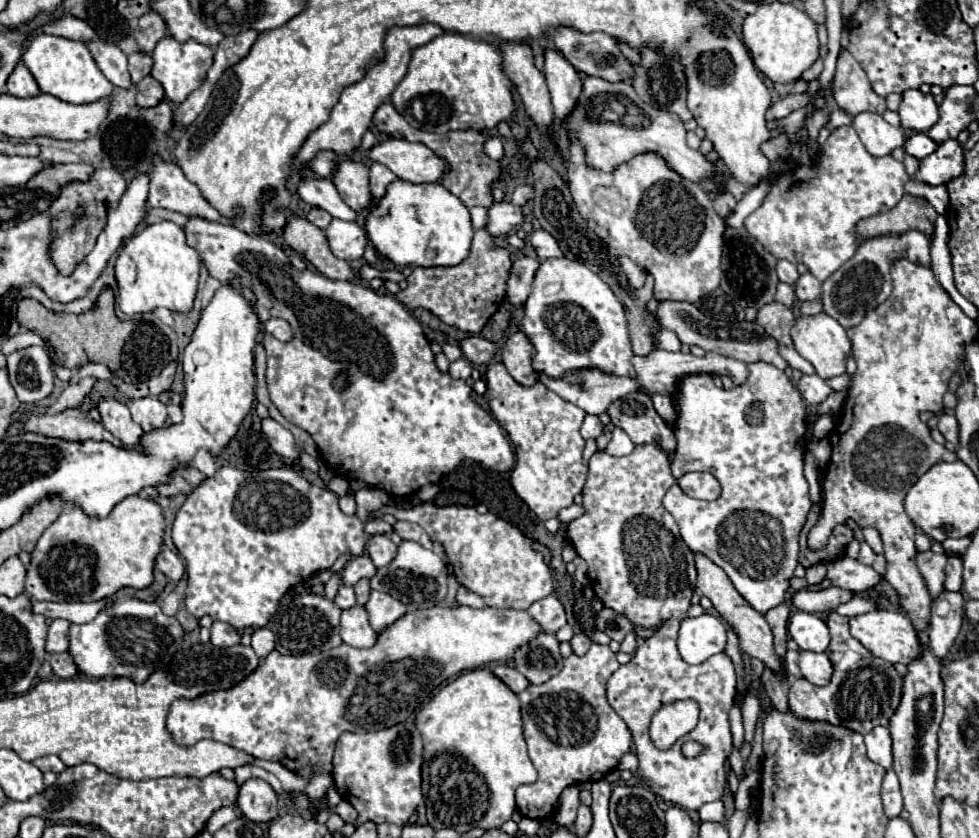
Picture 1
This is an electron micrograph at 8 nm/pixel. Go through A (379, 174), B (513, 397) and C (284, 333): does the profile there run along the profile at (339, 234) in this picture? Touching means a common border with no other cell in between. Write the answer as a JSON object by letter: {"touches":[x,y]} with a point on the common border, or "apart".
{"A":"apart","B":"apart","C":"apart"}

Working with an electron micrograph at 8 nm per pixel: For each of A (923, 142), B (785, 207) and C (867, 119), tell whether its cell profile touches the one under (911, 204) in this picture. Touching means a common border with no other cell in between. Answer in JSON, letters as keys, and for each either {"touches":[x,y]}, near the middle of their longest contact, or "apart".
{"A":"apart","B":{"touches":[874,214]},"C":"apart"}

